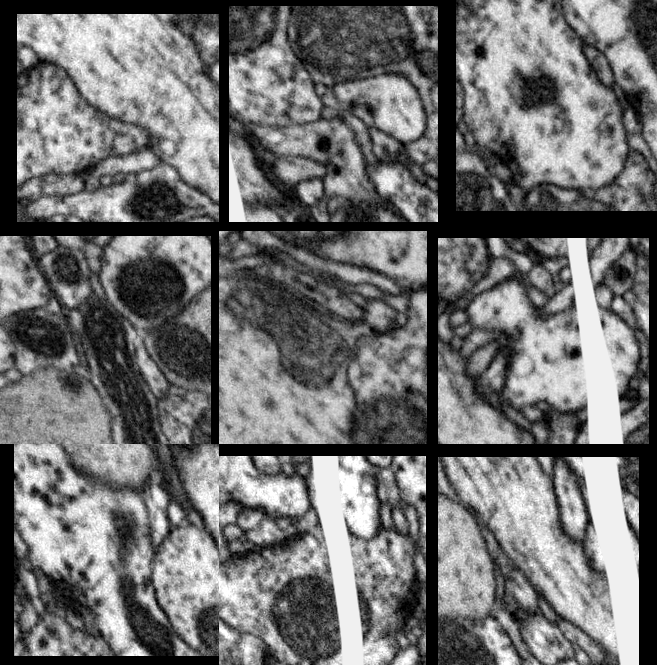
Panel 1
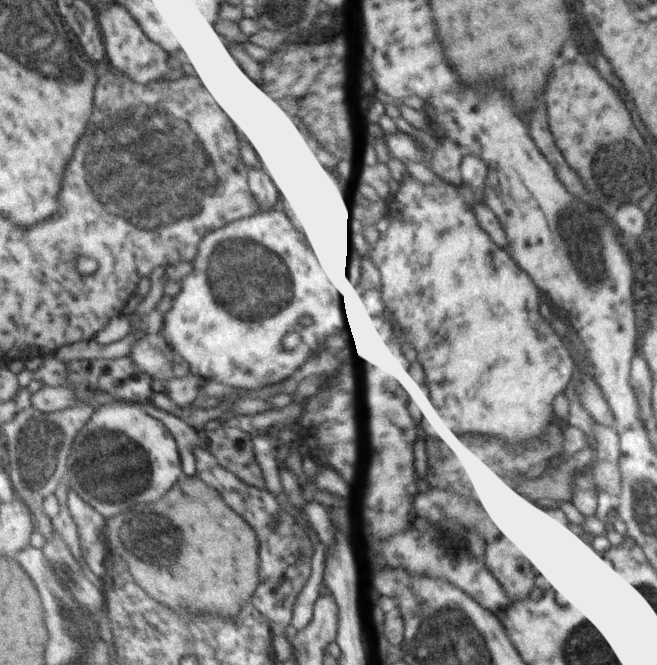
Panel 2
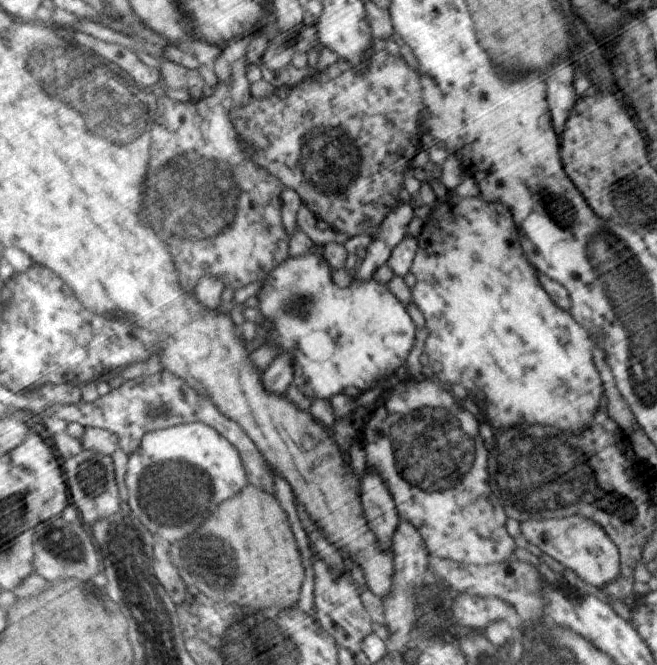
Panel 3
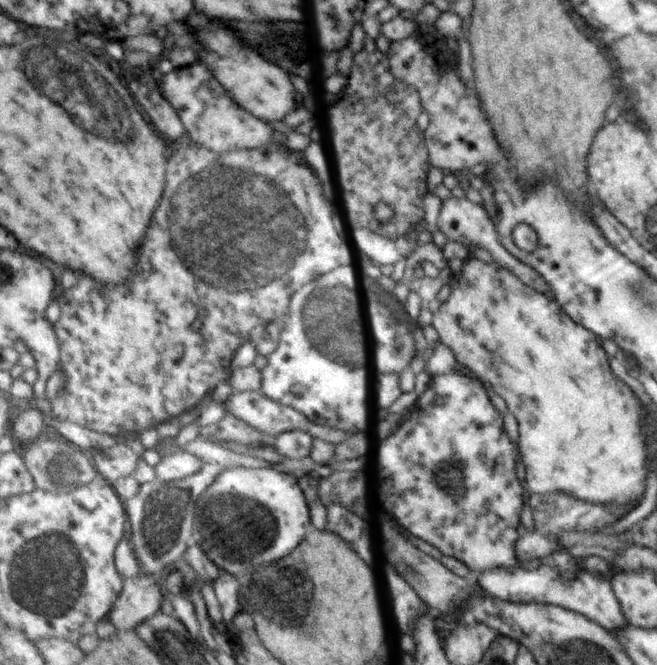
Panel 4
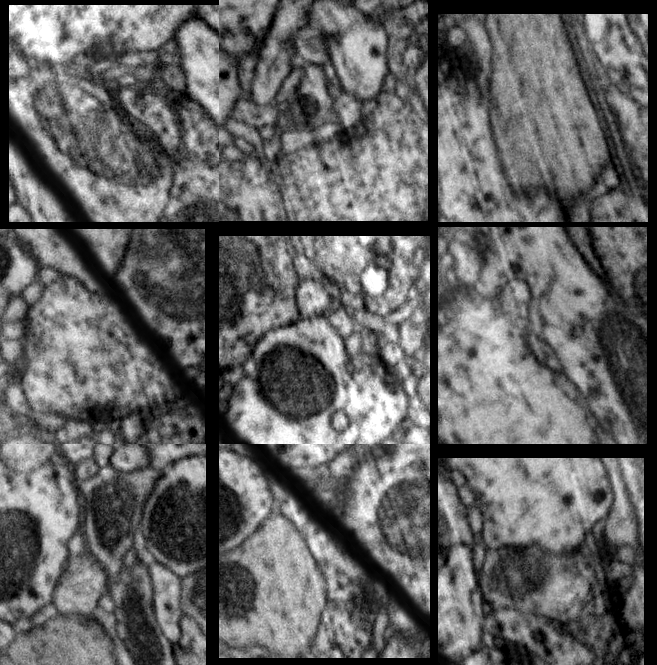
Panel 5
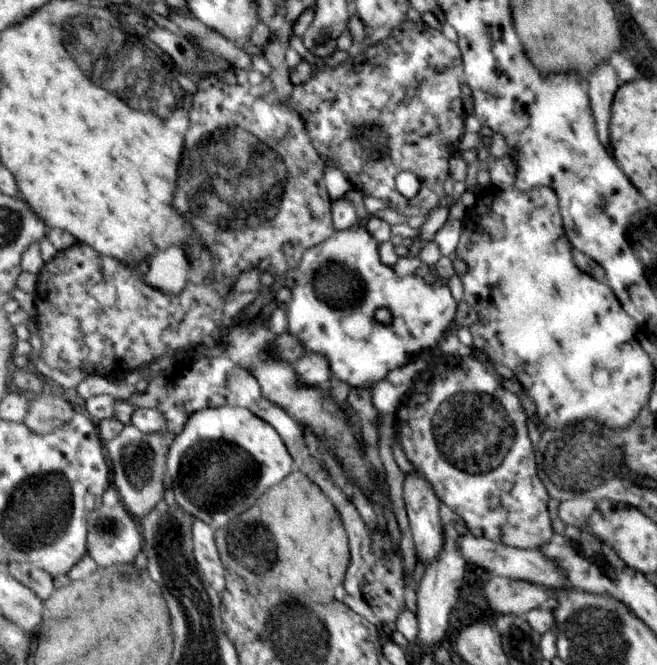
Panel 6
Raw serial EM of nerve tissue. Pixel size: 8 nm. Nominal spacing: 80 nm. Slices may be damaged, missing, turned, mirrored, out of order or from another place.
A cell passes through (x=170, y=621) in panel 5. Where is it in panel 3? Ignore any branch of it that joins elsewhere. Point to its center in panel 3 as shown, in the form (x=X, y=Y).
(x=165, y=570)

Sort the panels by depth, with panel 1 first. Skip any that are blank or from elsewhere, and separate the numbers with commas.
1, 3, 6, 5, 2, 4

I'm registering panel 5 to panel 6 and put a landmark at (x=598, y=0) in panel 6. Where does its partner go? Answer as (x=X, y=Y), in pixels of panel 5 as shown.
(x=584, y=106)

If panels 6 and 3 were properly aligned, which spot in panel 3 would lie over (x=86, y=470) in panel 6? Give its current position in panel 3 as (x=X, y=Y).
(x=41, y=488)

